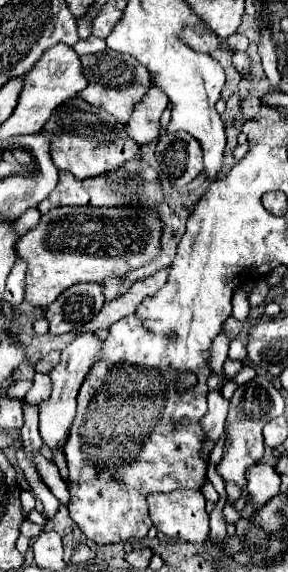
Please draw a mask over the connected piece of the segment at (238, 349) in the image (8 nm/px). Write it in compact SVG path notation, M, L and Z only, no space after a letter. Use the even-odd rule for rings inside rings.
M231 341L231 345L229 345L229 353L227 353L227 357L229 359L239 359L239 361L243 361L245 357L247 357L247 349L245 349L245 345L241 343L241 341Z

